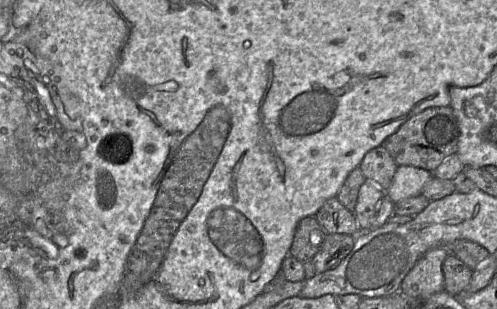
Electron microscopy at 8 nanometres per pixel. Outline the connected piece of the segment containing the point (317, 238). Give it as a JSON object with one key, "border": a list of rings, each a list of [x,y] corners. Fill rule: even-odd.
{"border":[[[314,216],[303,218],[296,228],[289,255],[302,263],[312,261],[326,235]]]}

